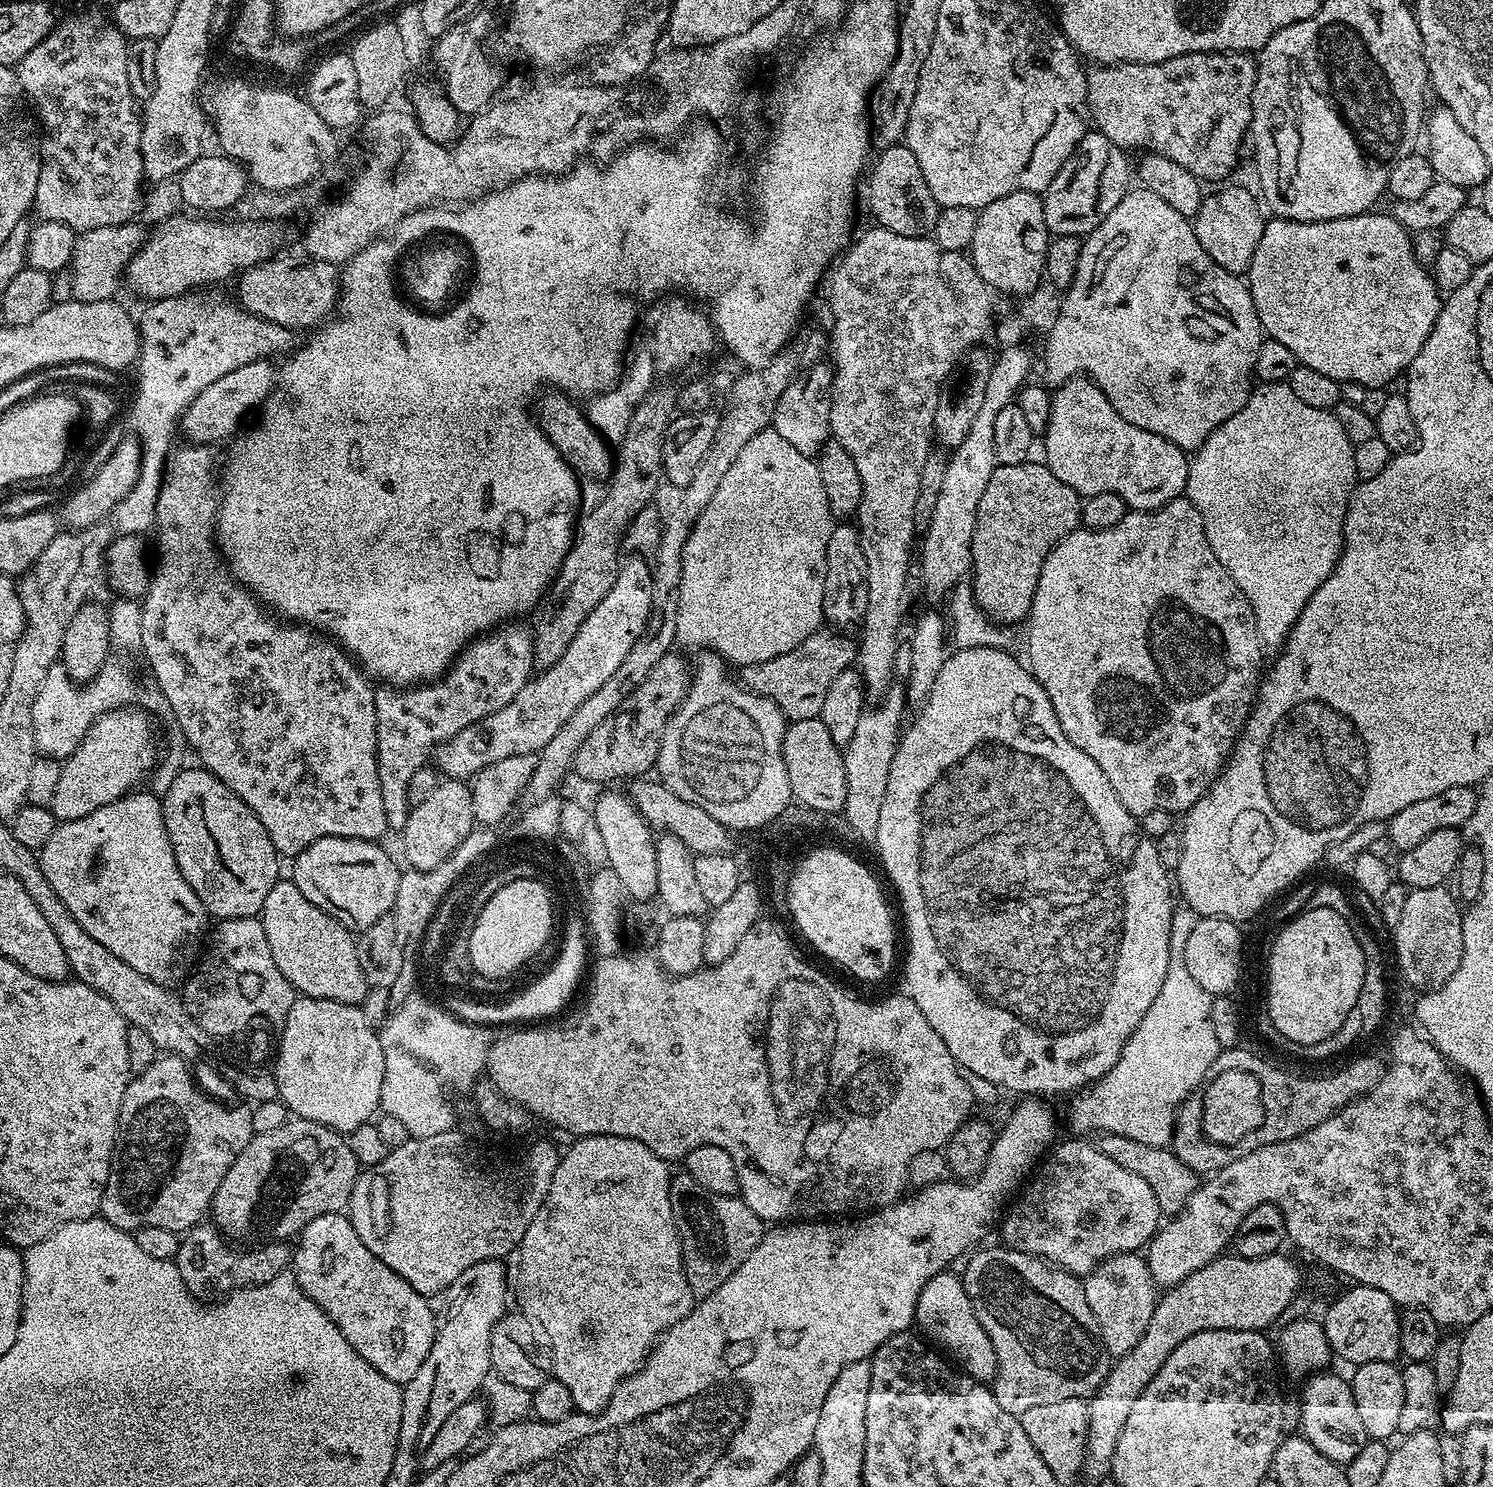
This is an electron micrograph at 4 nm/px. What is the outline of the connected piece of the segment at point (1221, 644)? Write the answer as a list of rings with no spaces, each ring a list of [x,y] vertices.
[[[1181,498],[1166,502],[1166,506],[1156,509],[1154,512],[1129,510],[1122,518],[1122,522],[1110,526],[1110,530],[1090,530],[1081,526],[1066,538],[1062,538],[1062,542],[1058,542],[1058,546],[1054,546],[1054,550],[1050,550],[1046,562],[1040,568],[1040,577],[1036,583],[1032,608],[1028,611],[1026,627],[1028,627],[1028,660],[1026,659],[1026,664],[1032,677],[1039,682],[1042,690],[1046,690],[1046,698],[1050,698],[1050,706],[1054,706],[1054,714],[1058,718],[1066,738],[1070,738],[1070,742],[1074,742],[1074,746],[1078,746],[1078,750],[1082,750],[1082,754],[1086,754],[1090,758],[1094,758],[1094,762],[1098,762],[1098,767],[1102,770],[1102,774],[1106,774],[1106,778],[1110,782],[1114,794],[1118,794],[1122,806],[1126,806],[1126,810],[1130,810],[1130,814],[1137,818],[1150,814],[1150,810],[1166,810],[1173,814],[1183,814],[1192,808],[1194,802],[1198,802],[1198,798],[1202,798],[1206,794],[1206,790],[1224,771],[1224,766],[1228,763],[1229,756],[1232,755],[1232,748],[1236,745],[1236,739],[1244,731],[1244,723],[1248,721],[1248,716],[1258,699],[1258,685],[1262,679],[1262,668],[1260,672],[1262,645],[1254,622],[1254,610],[1250,606],[1250,602],[1246,602],[1246,594],[1242,594],[1242,590],[1238,590],[1238,582],[1234,582],[1234,578],[1230,578],[1226,566],[1222,566],[1222,562],[1218,562],[1218,558],[1214,558],[1214,550],[1210,550],[1210,542],[1206,542],[1202,514],[1198,514],[1195,506],[1187,498]]]

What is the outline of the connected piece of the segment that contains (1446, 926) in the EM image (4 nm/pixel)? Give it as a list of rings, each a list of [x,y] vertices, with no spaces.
[[[1440,885],[1409,891],[1392,936],[1400,970],[1410,985],[1420,989],[1418,991],[1440,988],[1458,970],[1462,958],[1462,920],[1461,905],[1449,887]]]

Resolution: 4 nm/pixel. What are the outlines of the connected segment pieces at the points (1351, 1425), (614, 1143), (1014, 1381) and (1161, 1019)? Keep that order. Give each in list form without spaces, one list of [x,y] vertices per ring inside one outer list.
[[[1321,1370],[1305,1379],[1304,1397],[1300,1400],[1300,1424],[1305,1440],[1314,1446],[1330,1462],[1347,1466],[1351,1460],[1358,1458],[1362,1450],[1368,1445],[1369,1439],[1362,1426],[1358,1406],[1354,1406],[1354,1394],[1351,1383],[1340,1376],[1335,1376],[1332,1370]]]
[[[581,1136],[571,1141],[573,1144],[569,1146],[568,1153],[565,1151],[561,1155],[560,1161],[557,1164],[557,1170],[554,1171],[553,1182],[550,1184],[550,1190],[545,1196],[545,1200],[541,1203],[541,1208],[534,1214],[533,1220],[526,1230],[525,1236],[522,1238],[518,1257],[520,1256],[520,1269],[514,1272],[514,1304],[519,1311],[523,1312],[537,1329],[542,1333],[545,1340],[548,1342],[549,1348],[552,1350],[552,1367],[554,1369],[555,1379],[560,1380],[568,1390],[570,1390],[570,1398],[572,1399],[572,1407],[577,1412],[601,1412],[603,1408],[607,1408],[610,1398],[614,1394],[617,1384],[624,1380],[627,1376],[634,1375],[640,1371],[645,1360],[648,1359],[648,1353],[652,1351],[657,1340],[667,1332],[672,1324],[677,1324],[685,1314],[692,1309],[694,1297],[690,1286],[684,1277],[684,1263],[682,1262],[682,1254],[680,1253],[680,1235],[676,1229],[674,1222],[674,1214],[670,1210],[670,1182],[672,1181],[673,1173],[668,1172],[670,1168],[669,1161],[662,1159],[658,1154],[654,1154],[654,1150],[650,1150],[642,1142],[638,1142],[634,1138],[622,1138],[621,1136]]]
[[[981,1247],[973,1251],[962,1271],[970,1306],[974,1306],[974,1314],[978,1322],[982,1322],[982,1330],[986,1330],[996,1351],[996,1378],[990,1387],[994,1398],[998,1398],[998,1406],[1019,1416],[1030,1410],[1030,1406],[1046,1406],[1046,1402],[1062,1402],[1066,1398],[1091,1397],[1108,1376],[1110,1357],[1094,1322],[1094,1310],[1090,1310],[1090,1302],[1086,1302],[1081,1277],[1073,1276],[1039,1256],[1031,1256],[1029,1252],[999,1247]]]
[[[1187,902],[1177,903],[1173,907],[1168,947],[1170,966],[1166,970],[1162,990],[1158,990],[1150,1010],[1146,1010],[1142,1022],[1126,1042],[1118,1062],[1104,1075],[1102,1082],[1096,1082],[1096,1096],[1080,1104],[1080,1112],[1076,1112],[1076,1126],[1071,1130],[1073,1133],[1122,1134],[1126,1138],[1134,1138],[1134,1142],[1146,1142],[1146,1146],[1162,1148],[1171,1145],[1176,1114],[1180,1111],[1181,1104],[1188,1099],[1188,1095],[1200,1087],[1200,1077],[1206,1074],[1204,1056],[1215,1056],[1212,1053],[1214,1029],[1210,1024],[1204,1024],[1204,1006],[1211,1006],[1214,998],[1206,990],[1202,990],[1202,986],[1198,986],[1194,978],[1190,978],[1190,970],[1186,970],[1184,961],[1186,938],[1190,938],[1197,919],[1195,910]]]

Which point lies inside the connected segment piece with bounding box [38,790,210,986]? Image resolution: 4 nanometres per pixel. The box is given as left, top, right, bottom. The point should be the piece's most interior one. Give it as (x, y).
(115, 869)

